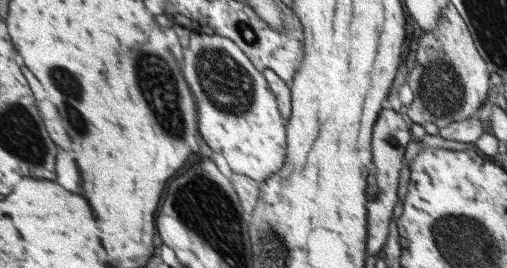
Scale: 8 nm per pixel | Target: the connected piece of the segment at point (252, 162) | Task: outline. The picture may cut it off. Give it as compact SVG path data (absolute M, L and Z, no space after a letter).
M191 32L185 55L185 75L199 103L199 131L211 149L225 157L235 173L246 175L258 183L282 169L287 157L287 130L281 117L276 95L268 81L232 40L222 35Z

